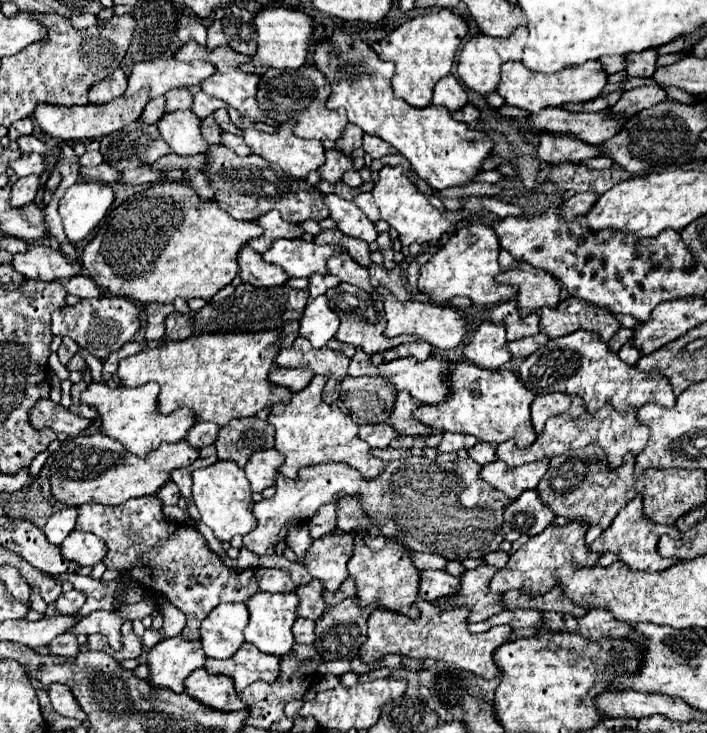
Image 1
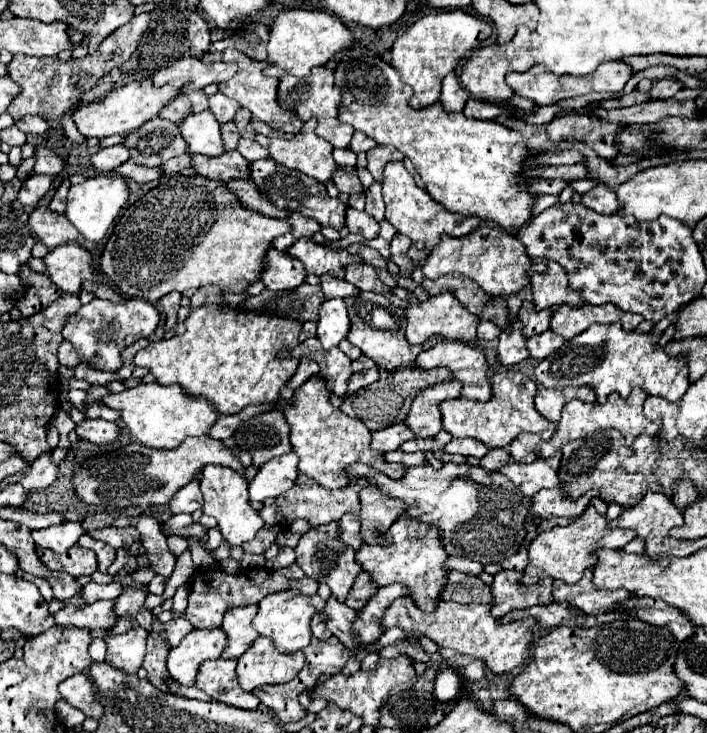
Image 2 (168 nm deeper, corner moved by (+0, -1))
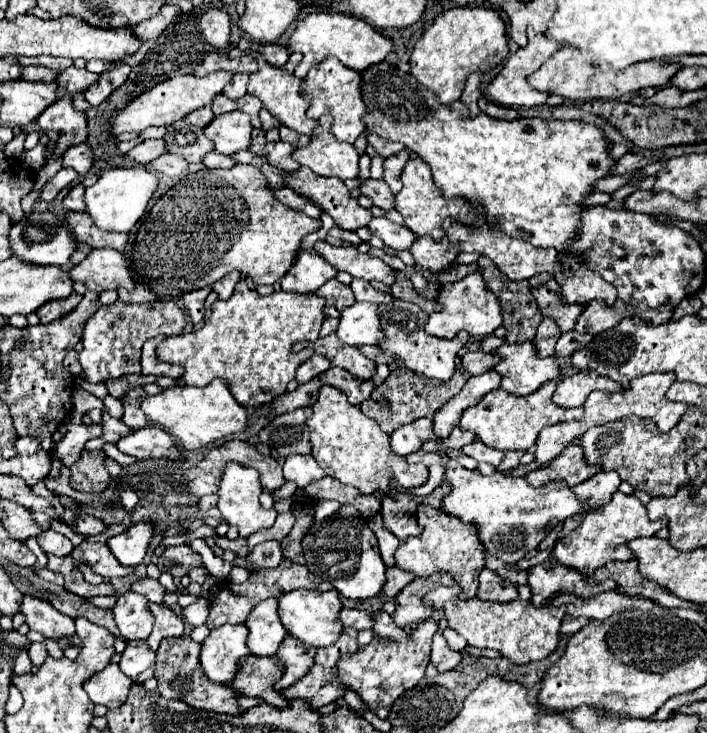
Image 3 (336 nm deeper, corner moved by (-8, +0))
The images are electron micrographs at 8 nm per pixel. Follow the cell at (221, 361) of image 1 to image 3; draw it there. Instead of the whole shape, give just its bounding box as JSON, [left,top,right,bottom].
[156,280,324,408]

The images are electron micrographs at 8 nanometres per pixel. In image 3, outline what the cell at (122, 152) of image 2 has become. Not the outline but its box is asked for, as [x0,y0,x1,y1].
[124,140,166,164]

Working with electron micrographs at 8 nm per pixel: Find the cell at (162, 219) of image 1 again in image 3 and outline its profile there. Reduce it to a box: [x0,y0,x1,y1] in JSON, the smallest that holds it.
[130,164,320,300]

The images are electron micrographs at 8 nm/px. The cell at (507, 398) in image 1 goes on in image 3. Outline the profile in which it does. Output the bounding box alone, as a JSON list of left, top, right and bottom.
[458,380,582,452]

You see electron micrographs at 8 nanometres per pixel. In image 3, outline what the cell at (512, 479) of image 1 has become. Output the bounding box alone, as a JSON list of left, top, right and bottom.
[524,442,600,488]

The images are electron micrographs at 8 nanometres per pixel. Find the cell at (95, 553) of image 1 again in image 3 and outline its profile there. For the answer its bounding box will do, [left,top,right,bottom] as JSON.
[106,522,154,566]

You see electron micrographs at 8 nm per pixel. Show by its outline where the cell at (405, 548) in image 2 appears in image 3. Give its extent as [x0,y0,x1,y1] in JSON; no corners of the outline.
[394,504,484,600]

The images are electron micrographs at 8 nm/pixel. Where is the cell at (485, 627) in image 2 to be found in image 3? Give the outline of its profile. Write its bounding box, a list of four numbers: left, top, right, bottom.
[422,586,566,664]

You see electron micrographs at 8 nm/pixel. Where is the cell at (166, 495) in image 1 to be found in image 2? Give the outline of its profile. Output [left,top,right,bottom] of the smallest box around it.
[170,481,204,513]

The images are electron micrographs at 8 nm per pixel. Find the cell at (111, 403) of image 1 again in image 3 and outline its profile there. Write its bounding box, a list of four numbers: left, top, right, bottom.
[142,378,248,450]

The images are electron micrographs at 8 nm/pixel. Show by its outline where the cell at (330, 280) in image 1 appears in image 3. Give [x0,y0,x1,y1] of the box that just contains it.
[350,280,394,304]

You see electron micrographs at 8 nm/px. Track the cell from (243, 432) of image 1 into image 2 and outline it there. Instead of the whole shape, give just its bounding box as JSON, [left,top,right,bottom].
[234,411,292,467]

